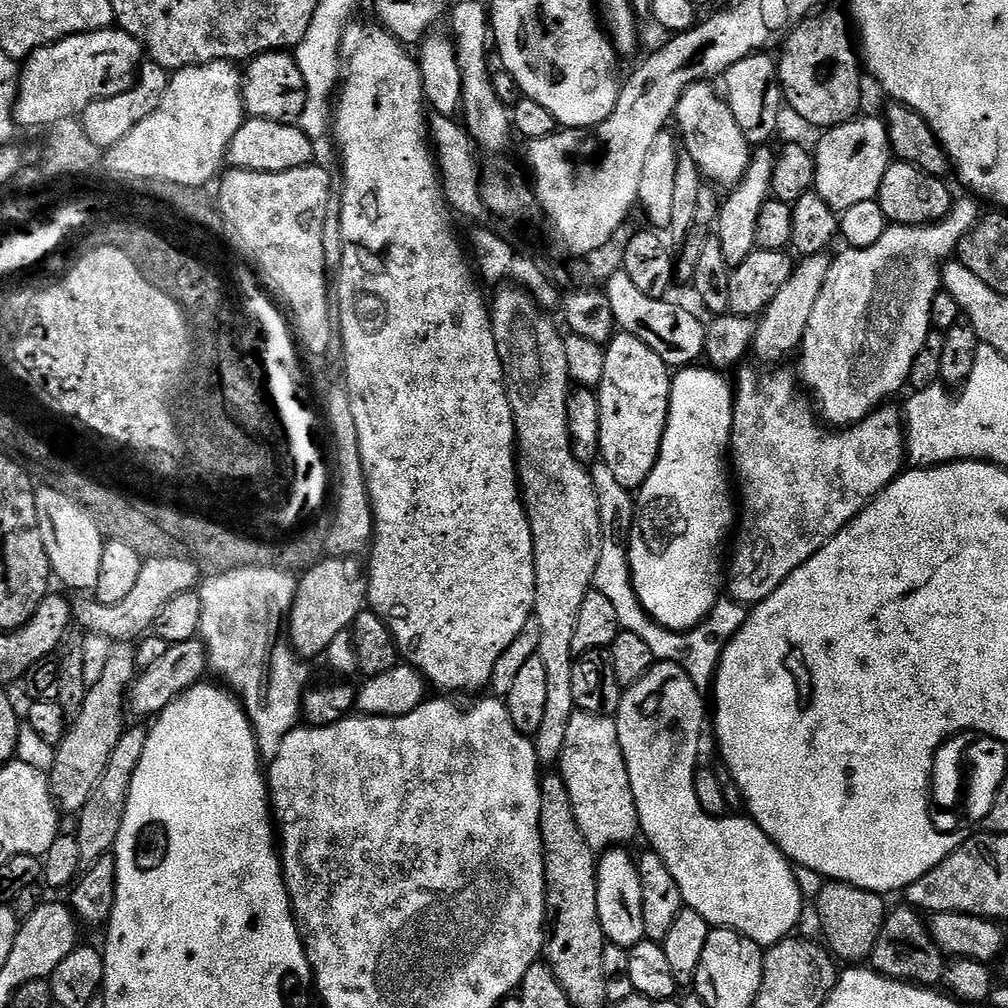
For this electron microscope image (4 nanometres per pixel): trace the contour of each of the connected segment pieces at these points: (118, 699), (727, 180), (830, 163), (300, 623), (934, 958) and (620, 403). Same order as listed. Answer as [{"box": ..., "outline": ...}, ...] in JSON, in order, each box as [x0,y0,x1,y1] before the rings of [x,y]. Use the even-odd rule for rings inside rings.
[{"box":[50,642,137,814],"outline":[[[128,642],[113,643],[102,678],[97,685],[89,687],[81,712],[71,721],[63,742],[55,745],[56,761],[50,770],[50,783],[56,807],[61,813],[78,814],[86,806],[86,802],[90,802],[94,786],[98,786],[98,782],[104,777],[110,754],[114,754],[114,746],[118,746],[126,731],[126,697],[137,675],[135,647]]]},{"box":[674,82,754,190],"outline":[[[708,82],[690,85],[680,95],[674,124],[680,127],[678,136],[682,141],[683,151],[690,158],[694,158],[705,181],[721,189],[731,190],[746,174],[754,148],[746,142],[746,134],[742,134],[738,122],[734,122],[734,114],[730,114],[727,100],[712,87],[713,85]]]},{"box":[814,115,893,214],"outline":[[[861,115],[859,118],[840,124],[836,128],[829,128],[817,144],[814,144],[816,157],[816,186],[814,191],[818,193],[826,206],[830,206],[837,214],[858,204],[858,202],[870,202],[880,195],[882,178],[886,178],[888,165],[893,163],[892,148],[888,144],[888,131],[883,119],[879,115]]]},{"box":[286,556,368,657],"outline":[[[333,556],[319,560],[299,577],[292,613],[288,615],[286,635],[296,655],[323,657],[338,634],[351,629],[354,618],[368,604],[368,577],[363,563],[356,558]]]},{"box":[870,905,946,987],"outline":[[[909,905],[902,906],[887,913],[882,934],[870,957],[870,966],[873,971],[892,980],[916,983],[921,987],[937,987],[946,972],[946,957],[934,942],[927,923],[919,917],[921,915]]]},{"box":[598,332,673,490],"outline":[[[620,332],[613,335],[608,341],[604,353],[606,354],[606,370],[602,374],[602,382],[598,389],[600,398],[600,455],[599,459],[606,466],[610,466],[610,471],[614,474],[614,478],[618,482],[618,486],[629,490],[638,490],[645,482],[646,478],[650,478],[650,470],[654,470],[654,466],[658,462],[658,454],[662,446],[662,438],[666,430],[666,422],[668,421],[668,399],[670,398],[670,390],[672,389],[673,373],[670,371],[666,362],[662,362],[662,358],[658,358],[658,354],[654,354],[654,350],[650,350],[650,346],[646,346],[646,342],[642,342],[638,338],[634,338],[630,334]]]}]

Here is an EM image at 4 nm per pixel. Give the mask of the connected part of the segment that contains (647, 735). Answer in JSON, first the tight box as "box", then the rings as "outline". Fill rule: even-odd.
{"box":[614,661,806,950],"outline":[[[659,661],[652,665],[652,668],[634,686],[623,689],[620,697],[620,705],[614,717],[618,726],[618,742],[622,742],[622,758],[626,758],[626,770],[630,774],[630,790],[634,790],[634,802],[638,806],[638,818],[640,819],[640,832],[648,839],[647,847],[656,852],[666,862],[666,870],[674,874],[674,882],[678,882],[678,890],[682,890],[682,898],[685,905],[692,908],[702,918],[706,918],[709,926],[717,928],[732,928],[735,932],[740,932],[746,938],[750,938],[755,944],[767,950],[779,940],[791,937],[796,928],[796,923],[800,920],[800,915],[804,912],[806,901],[803,894],[799,892],[798,882],[795,881],[793,865],[788,857],[780,853],[780,847],[773,842],[757,825],[755,820],[744,814],[725,814],[722,816],[708,816],[706,810],[698,802],[698,794],[694,794],[694,778],[698,771],[696,759],[700,756],[700,739],[704,736],[704,696],[705,693],[694,682],[690,682],[690,674],[682,670],[674,662]]]}

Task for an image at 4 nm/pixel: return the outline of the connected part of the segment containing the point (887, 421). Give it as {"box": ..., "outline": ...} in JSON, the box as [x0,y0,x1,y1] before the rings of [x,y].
{"box":[726,368,906,606],"outline":[[[743,368],[739,369],[740,377],[734,380],[730,445],[730,464],[738,485],[742,519],[735,533],[732,565],[726,568],[726,592],[740,604],[755,606],[774,594],[774,590],[778,590],[778,586],[782,586],[802,562],[818,554],[826,542],[848,527],[872,499],[905,471],[906,425],[899,407],[881,406],[860,424],[843,430],[829,430],[818,419],[817,413],[808,409],[807,399],[796,400],[798,380],[793,373],[791,376],[788,372],[772,370],[769,376],[763,376],[752,368]]]}

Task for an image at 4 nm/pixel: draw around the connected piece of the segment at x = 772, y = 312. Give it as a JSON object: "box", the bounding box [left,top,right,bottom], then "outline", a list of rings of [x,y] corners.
{"box":[752,254,833,366],"outline":[[[828,254],[818,256],[805,256],[793,267],[790,282],[778,290],[774,302],[759,317],[756,326],[756,337],[752,343],[752,352],[764,364],[776,366],[779,360],[784,360],[788,355],[799,349],[804,340],[806,326],[810,322],[810,313],[818,303],[818,294],[822,294],[822,285],[826,283],[826,274],[830,274],[833,257]]]}

